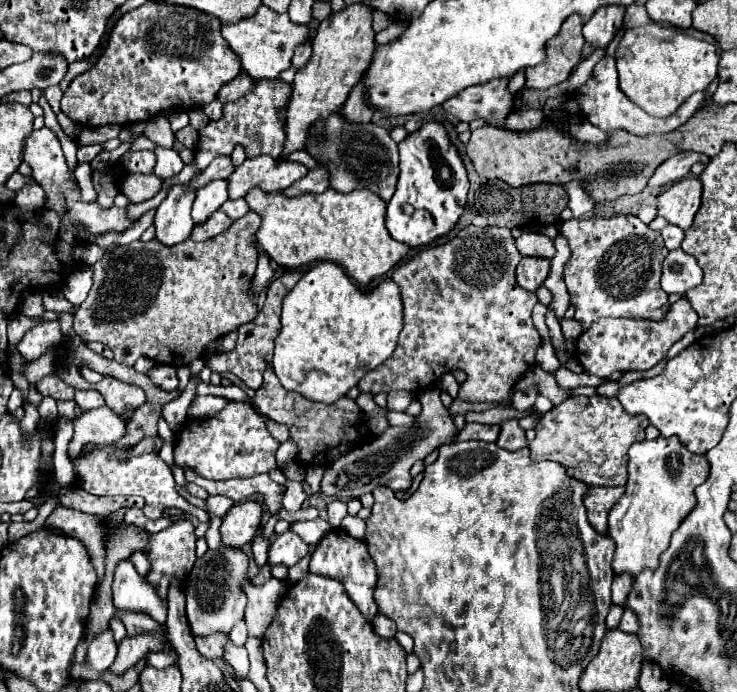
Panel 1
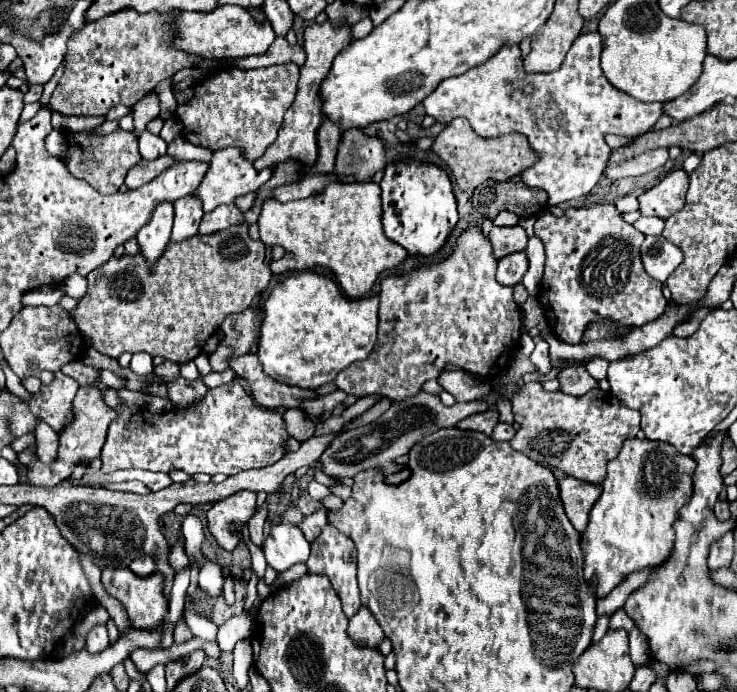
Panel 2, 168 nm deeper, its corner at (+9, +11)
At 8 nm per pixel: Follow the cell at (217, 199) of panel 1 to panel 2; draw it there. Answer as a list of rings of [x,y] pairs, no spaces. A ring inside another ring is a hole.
[[[186,195],[178,201],[174,201],[174,207],[176,207],[176,213],[174,213],[174,227],[172,227],[170,241],[180,243],[184,239],[198,235],[198,225],[202,219],[200,201],[192,195]]]

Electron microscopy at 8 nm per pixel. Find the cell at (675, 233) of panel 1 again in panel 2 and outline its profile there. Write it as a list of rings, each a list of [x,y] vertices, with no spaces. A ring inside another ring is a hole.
[[[640,217],[634,223],[634,229],[638,229],[644,235],[662,235],[664,229],[664,221],[658,217]]]

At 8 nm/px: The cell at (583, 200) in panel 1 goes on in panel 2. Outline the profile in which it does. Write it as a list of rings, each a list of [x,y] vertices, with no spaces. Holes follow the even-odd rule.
[[[596,31],[582,33],[574,41],[564,65],[558,71],[526,73],[522,67],[520,47],[504,45],[494,57],[490,57],[490,61],[484,61],[482,65],[470,69],[470,73],[442,81],[438,89],[422,101],[422,105],[426,115],[434,117],[436,123],[450,123],[454,117],[464,117],[470,121],[470,127],[482,137],[496,137],[508,133],[526,135],[530,147],[536,149],[538,159],[534,165],[520,173],[520,179],[528,187],[544,189],[548,193],[550,205],[560,205],[564,201],[588,195],[598,183],[598,179],[602,177],[602,169],[610,159],[610,147],[604,141],[608,133],[638,137],[646,133],[662,115],[662,103],[636,101],[634,97],[618,91],[608,83],[600,69],[600,51],[602,37]]]

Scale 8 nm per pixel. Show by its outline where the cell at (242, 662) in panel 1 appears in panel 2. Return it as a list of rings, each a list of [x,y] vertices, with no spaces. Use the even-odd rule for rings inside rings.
[[[188,599],[184,603],[184,621],[190,627],[190,631],[194,633],[194,637],[200,637],[200,639],[206,639],[206,641],[216,641],[218,627],[212,621],[208,621],[206,617],[196,615],[196,611],[188,603]]]

